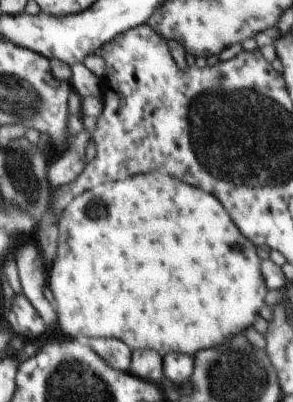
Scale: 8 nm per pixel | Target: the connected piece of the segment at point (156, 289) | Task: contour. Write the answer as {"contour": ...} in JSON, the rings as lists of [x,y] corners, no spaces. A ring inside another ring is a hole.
{"contour":[[[147,173],[147,175],[139,175],[139,177],[129,177],[125,181],[113,181],[107,185],[99,185],[99,189],[87,191],[74,199],[75,201],[70,202],[71,209],[65,208],[58,220],[58,253],[49,272],[50,280],[48,281],[57,301],[59,329],[63,335],[67,335],[71,339],[77,339],[77,333],[87,339],[115,337],[115,339],[121,339],[123,343],[127,343],[131,349],[155,349],[157,353],[163,353],[163,355],[169,351],[193,355],[199,349],[215,347],[215,345],[227,341],[231,335],[247,331],[252,326],[255,315],[258,315],[261,309],[268,309],[269,291],[265,289],[263,277],[259,273],[257,249],[255,249],[254,243],[239,231],[235,221],[227,213],[227,209],[217,198],[213,197],[213,194],[195,189],[195,187],[191,187],[179,179],[167,177],[163,173]],[[89,205],[93,205],[99,215],[91,217]]]}

